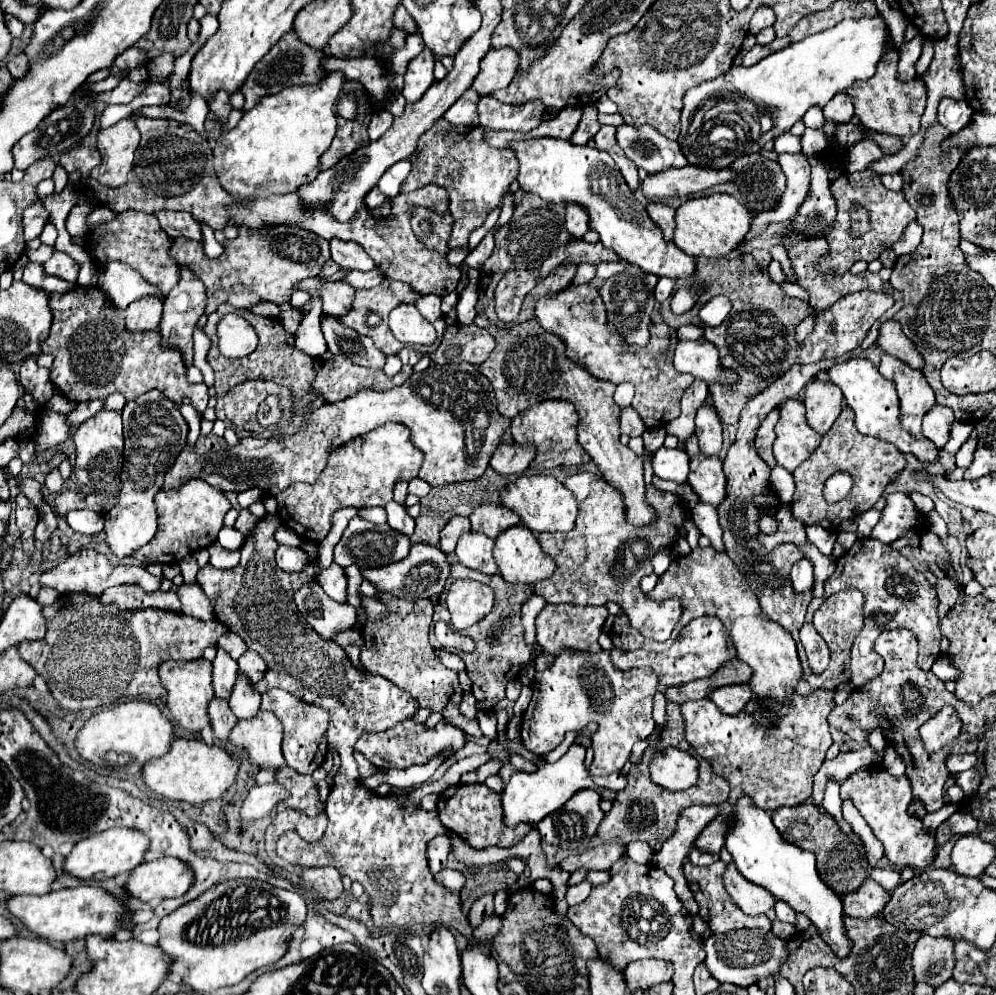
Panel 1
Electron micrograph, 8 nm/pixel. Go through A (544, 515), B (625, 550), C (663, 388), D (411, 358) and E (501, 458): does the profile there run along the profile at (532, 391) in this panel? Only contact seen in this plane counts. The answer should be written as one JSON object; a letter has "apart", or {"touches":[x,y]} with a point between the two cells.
{"A":"apart","B":{"touches":[624,503]},"C":{"touches":[568,356]},"D":"apart","E":"apart"}

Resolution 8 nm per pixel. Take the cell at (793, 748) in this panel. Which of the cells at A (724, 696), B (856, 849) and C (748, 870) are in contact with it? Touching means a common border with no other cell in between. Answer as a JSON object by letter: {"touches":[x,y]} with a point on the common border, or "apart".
{"A":{"touches":[725,712]},"B":{"touches":[789,805]},"C":{"touches":[752,800]}}

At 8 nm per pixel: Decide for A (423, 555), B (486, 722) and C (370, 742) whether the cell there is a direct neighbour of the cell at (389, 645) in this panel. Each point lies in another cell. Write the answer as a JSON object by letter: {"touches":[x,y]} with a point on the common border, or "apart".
{"A":{"touches":[403,599]},"B":{"touches":[479,725]},"C":{"touches":[454,726]}}

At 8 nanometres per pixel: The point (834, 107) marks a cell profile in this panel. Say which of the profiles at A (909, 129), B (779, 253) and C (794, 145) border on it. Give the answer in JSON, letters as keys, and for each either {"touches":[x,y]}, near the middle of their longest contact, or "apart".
{"A":{"touches":[852,104]},"B":"apart","C":"apart"}

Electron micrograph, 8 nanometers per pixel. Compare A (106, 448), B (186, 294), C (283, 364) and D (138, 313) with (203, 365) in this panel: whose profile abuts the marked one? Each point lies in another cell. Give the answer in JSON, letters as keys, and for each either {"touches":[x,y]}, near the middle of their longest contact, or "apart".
{"A":"apart","B":{"touches":[192,345]},"C":{"touches":[208,355]},"D":"apart"}

